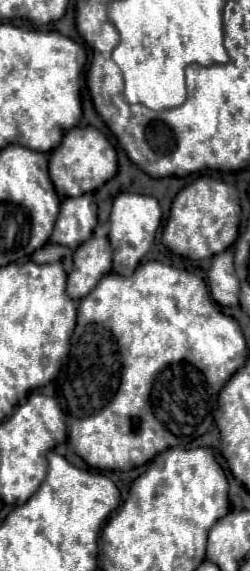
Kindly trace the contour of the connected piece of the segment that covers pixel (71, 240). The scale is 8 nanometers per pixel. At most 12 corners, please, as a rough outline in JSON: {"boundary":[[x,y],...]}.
{"boundary":[[92,194],[64,202],[50,242],[76,250],[96,224]]}

